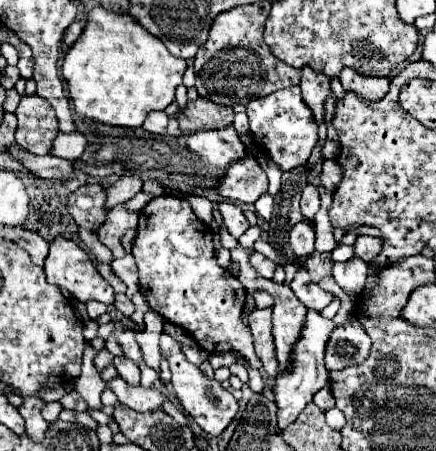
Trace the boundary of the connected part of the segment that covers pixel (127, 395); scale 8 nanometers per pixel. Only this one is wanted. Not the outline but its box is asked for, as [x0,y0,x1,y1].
[106,376,166,412]

